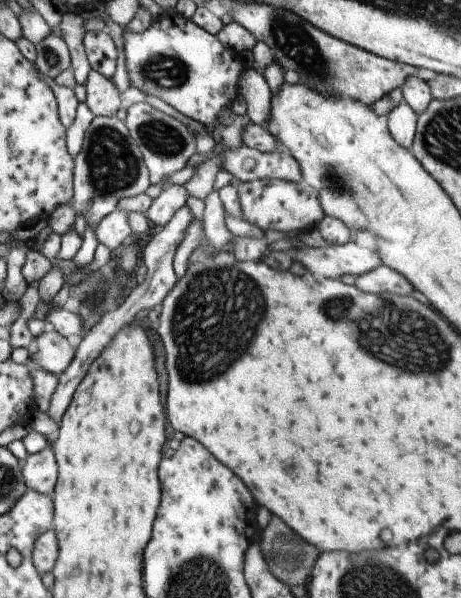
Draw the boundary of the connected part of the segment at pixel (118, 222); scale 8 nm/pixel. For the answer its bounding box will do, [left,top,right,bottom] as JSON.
[93,210,132,252]

